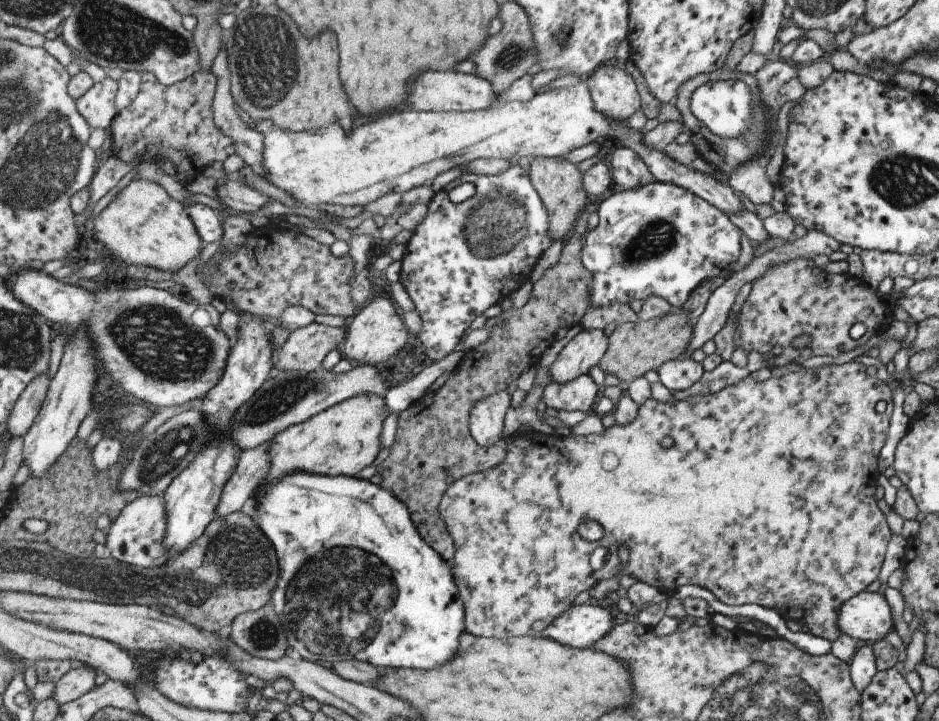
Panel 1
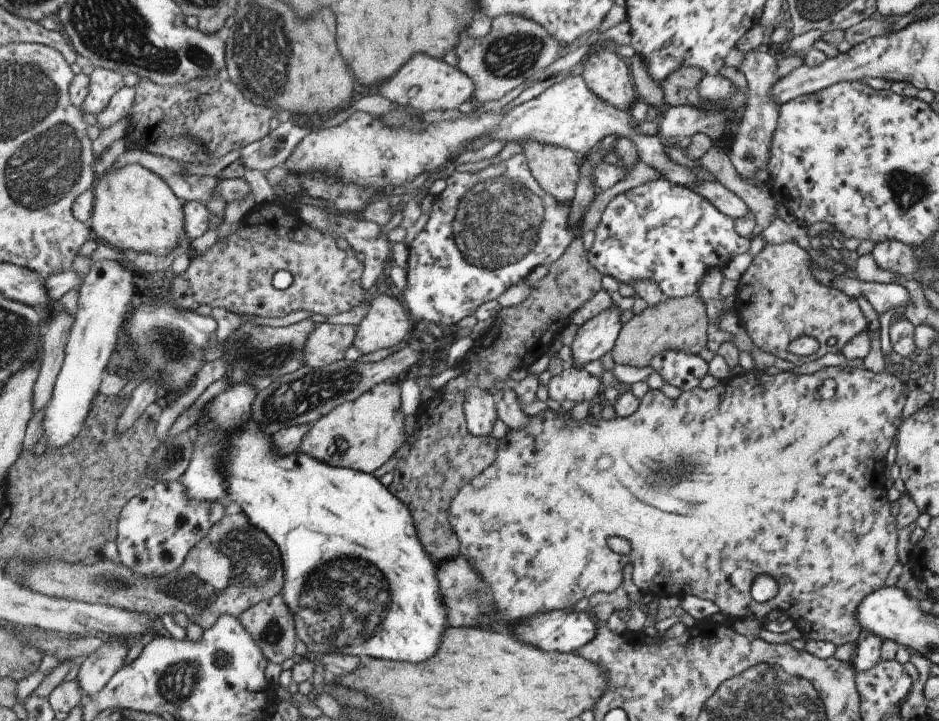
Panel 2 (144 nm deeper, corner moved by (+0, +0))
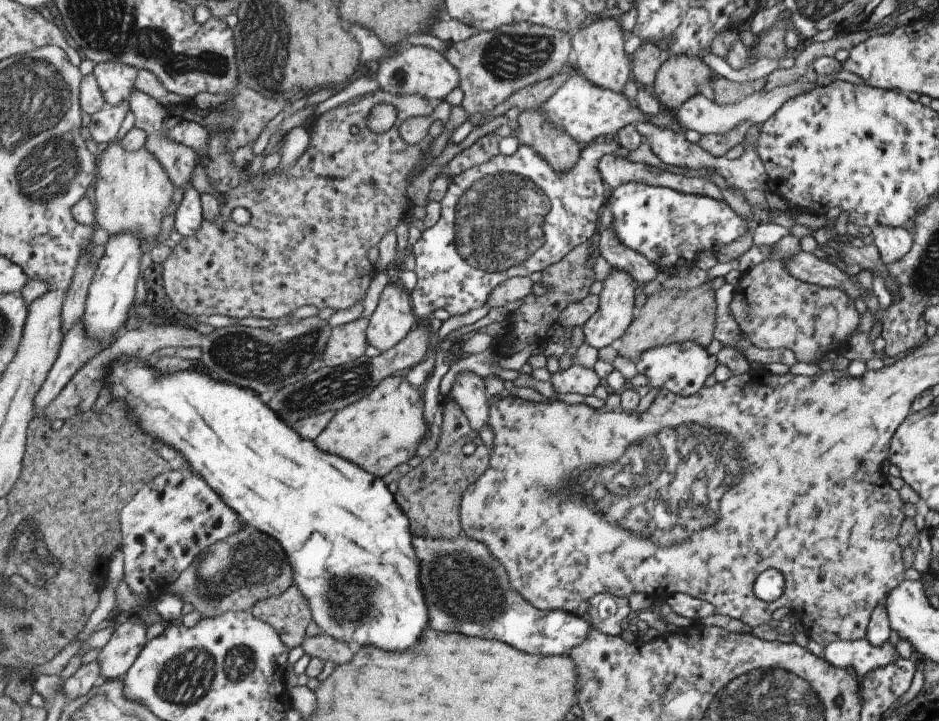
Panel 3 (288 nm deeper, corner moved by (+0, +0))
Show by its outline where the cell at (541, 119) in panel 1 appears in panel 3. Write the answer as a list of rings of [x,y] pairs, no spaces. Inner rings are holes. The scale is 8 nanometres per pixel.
[[[571,74],[571,78],[545,102],[539,106],[549,122],[561,130],[565,130],[571,138],[581,142],[583,146],[593,144],[595,140],[609,140],[615,138],[615,134],[629,124],[647,124],[647,114],[643,114],[639,108],[633,108],[629,100],[621,92],[611,92],[607,88],[595,86],[593,82],[585,80],[581,74]]]

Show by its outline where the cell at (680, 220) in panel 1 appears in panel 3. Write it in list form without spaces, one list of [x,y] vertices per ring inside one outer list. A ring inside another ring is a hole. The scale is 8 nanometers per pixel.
[[[643,182],[623,184],[609,194],[613,212],[611,228],[615,238],[629,250],[643,254],[657,266],[657,272],[671,274],[679,268],[693,268],[697,254],[713,252],[747,232],[747,222],[737,216],[723,200],[687,196],[669,188],[655,188]]]

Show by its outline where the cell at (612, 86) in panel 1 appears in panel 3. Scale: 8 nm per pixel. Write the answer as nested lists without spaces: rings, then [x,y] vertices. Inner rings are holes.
[[[617,18],[597,20],[585,26],[583,30],[577,30],[573,34],[573,70],[585,80],[593,82],[595,86],[607,88],[611,92],[621,92],[625,82],[631,78],[631,60],[623,52],[623,36],[621,28],[617,24]]]

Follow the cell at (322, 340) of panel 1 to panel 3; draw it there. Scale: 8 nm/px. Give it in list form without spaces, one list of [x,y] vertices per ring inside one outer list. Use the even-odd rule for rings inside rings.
[[[359,318],[351,324],[335,328],[329,346],[325,350],[325,366],[339,368],[359,358],[365,358],[365,352],[371,346],[367,338],[369,324],[371,318]]]

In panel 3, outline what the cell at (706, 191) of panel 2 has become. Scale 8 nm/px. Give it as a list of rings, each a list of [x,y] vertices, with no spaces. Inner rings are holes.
[[[613,152],[601,158],[599,172],[601,172],[601,178],[605,178],[605,184],[611,186],[611,190],[615,190],[623,184],[629,184],[629,182],[643,182],[643,184],[655,186],[655,188],[677,190],[687,196],[723,200],[721,190],[715,184],[707,182],[707,178],[687,178],[683,174],[673,174],[673,172],[659,170],[653,166],[629,162],[621,156],[615,156]]]

